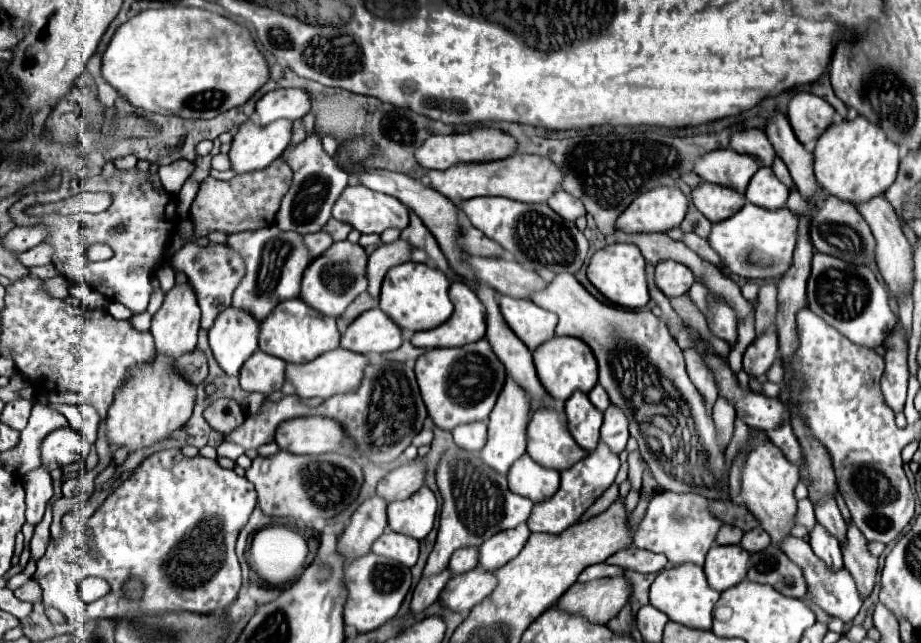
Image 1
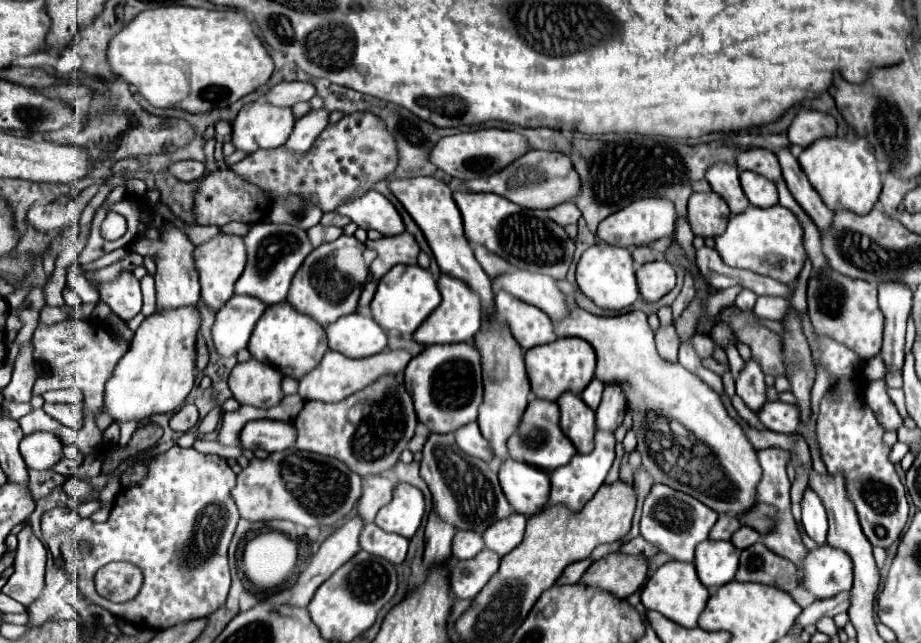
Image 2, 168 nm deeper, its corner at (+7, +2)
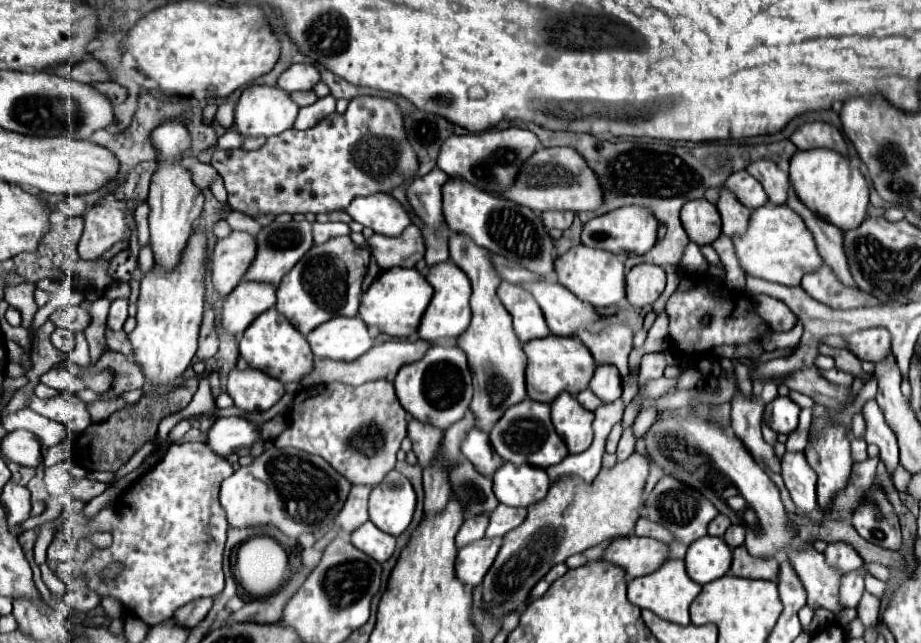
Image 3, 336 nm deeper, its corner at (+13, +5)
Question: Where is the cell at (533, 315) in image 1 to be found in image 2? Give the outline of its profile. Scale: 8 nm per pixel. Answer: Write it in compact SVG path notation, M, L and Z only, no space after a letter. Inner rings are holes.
M497 292L495 310L499 312L499 318L509 324L513 336L525 350L557 340L551 318L537 306L525 304L509 292Z

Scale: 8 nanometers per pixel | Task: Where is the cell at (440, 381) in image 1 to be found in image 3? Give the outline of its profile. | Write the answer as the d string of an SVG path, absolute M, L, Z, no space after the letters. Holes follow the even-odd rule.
M431 345L429 351L423 355L423 359L407 363L399 369L393 385L403 409L413 419L435 425L439 429L447 429L449 425L459 421L467 413L471 397L473 397L467 355L461 353L457 345L453 347Z

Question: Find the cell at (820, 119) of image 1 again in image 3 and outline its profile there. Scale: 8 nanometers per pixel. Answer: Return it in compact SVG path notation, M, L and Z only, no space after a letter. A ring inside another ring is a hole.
M813 121L813 123L803 123L793 135L791 141L797 149L813 149L813 147L827 147L839 153L847 153L847 145L839 129L835 129L829 123Z

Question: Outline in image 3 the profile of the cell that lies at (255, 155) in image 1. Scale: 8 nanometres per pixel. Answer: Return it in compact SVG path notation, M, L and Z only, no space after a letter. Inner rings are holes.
M251 85L247 87L235 107L235 129L243 137L273 137L279 135L287 129L293 127L293 121L297 117L299 107L293 105L291 97L277 89L277 87L267 87L267 85Z

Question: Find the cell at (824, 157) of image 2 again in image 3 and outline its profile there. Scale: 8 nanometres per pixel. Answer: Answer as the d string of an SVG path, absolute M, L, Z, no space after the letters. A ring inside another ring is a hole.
M809 149L797 151L791 157L789 167L791 185L797 191L797 197L819 217L825 217L829 223L837 225L841 231L855 229L867 215L869 205L869 185L859 169L851 167L849 157L831 151L831 149Z

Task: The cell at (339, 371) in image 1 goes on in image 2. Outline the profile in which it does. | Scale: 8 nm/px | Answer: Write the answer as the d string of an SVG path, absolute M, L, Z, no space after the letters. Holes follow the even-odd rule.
M329 350L323 360L319 362L317 368L313 368L313 372L305 374L299 380L299 396L303 400L321 400L321 402L339 402L363 388L367 388L367 384L373 384L377 380L377 376L385 376L385 372L391 374L401 374L405 370L405 366L409 364L413 356L407 350L383 350L375 356L367 356L367 358L347 358L339 352Z

